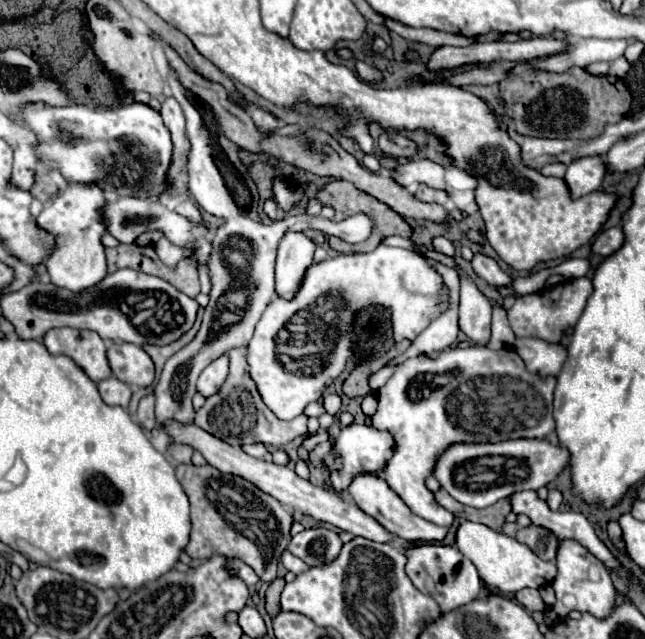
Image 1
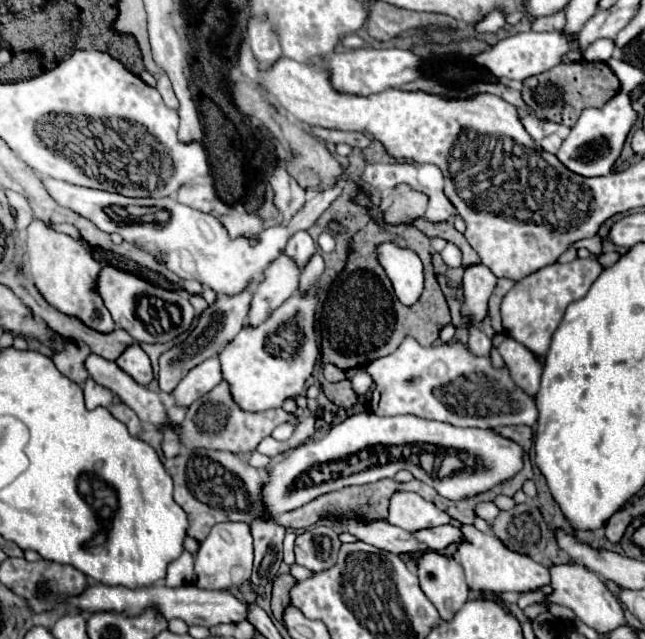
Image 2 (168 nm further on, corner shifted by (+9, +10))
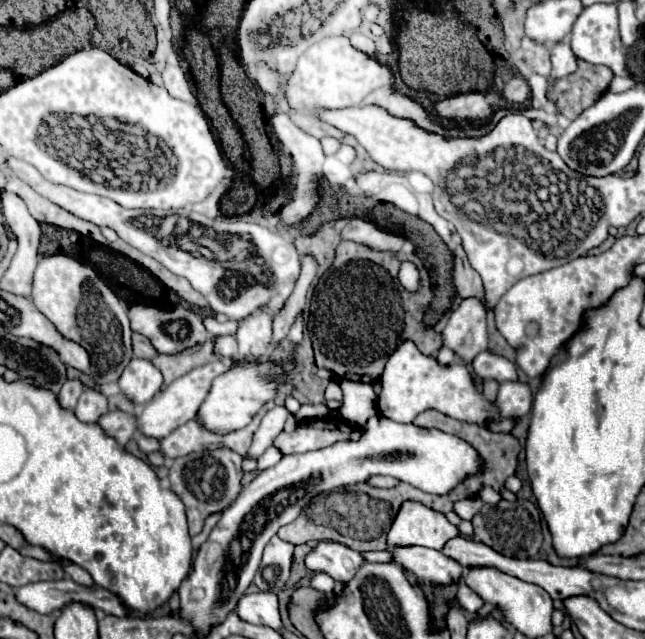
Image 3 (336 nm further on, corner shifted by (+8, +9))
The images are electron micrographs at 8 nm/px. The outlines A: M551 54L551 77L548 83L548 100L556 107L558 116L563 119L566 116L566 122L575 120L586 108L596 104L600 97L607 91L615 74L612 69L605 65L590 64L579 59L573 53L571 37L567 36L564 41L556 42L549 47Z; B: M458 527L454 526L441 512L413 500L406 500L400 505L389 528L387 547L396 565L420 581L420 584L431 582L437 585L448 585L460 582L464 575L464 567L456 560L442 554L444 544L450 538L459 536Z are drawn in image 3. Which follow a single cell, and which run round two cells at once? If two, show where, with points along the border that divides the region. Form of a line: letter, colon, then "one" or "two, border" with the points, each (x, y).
A: two, border (579, 59), (573, 72), (562, 77), (550, 77)
B: two, border (388, 548), (395, 545), (416, 544), (432, 547), (440, 551)

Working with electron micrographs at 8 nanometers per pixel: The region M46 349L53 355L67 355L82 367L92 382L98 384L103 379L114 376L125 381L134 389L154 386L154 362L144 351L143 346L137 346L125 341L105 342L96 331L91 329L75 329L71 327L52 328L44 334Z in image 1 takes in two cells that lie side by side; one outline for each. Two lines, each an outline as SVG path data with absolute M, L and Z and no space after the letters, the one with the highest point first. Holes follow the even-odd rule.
M67 326L52 328L41 341L53 355L72 358L96 384L113 376L107 359L108 343L96 331Z
M120 340L109 342L107 359L113 376L120 381L125 381L136 390L154 386L154 362L143 346Z

